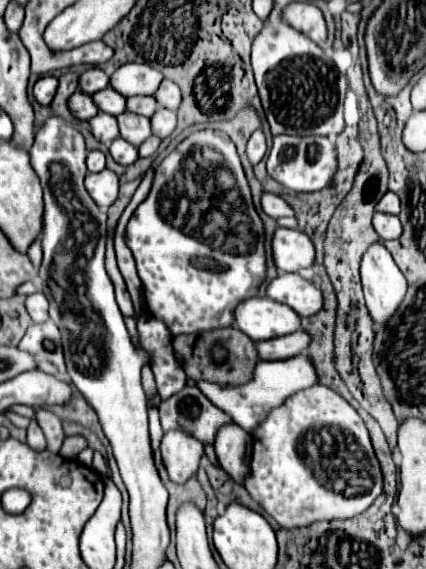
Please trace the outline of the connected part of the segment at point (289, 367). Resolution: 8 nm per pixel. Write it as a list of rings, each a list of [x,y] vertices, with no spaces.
[[[303,351],[297,357],[283,359],[283,361],[261,361],[261,363],[257,363],[253,379],[241,387],[219,387],[219,385],[209,383],[209,381],[197,381],[197,385],[205,393],[205,397],[213,405],[223,409],[227,415],[231,415],[231,419],[239,427],[243,427],[247,433],[251,433],[259,423],[263,423],[271,409],[281,407],[285,399],[293,397],[295,393],[299,393],[303,389],[313,387],[315,383],[319,383],[319,379],[317,379],[313,361],[311,361],[307,351]]]

